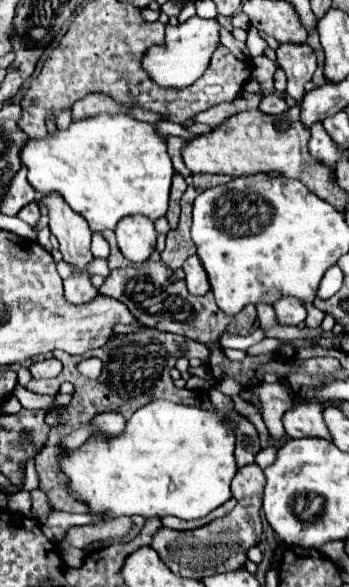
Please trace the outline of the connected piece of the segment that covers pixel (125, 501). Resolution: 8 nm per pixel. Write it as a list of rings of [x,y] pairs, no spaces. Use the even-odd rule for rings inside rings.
[[[154,400],[146,406],[142,406],[140,410],[136,410],[132,414],[132,418],[126,422],[126,428],[122,434],[118,436],[98,436],[98,434],[92,434],[80,448],[76,450],[70,450],[68,454],[64,454],[60,460],[58,460],[58,468],[60,472],[66,476],[64,480],[64,486],[68,490],[68,494],[86,504],[88,506],[88,512],[92,516],[98,516],[100,520],[112,520],[112,518],[120,518],[120,516],[142,516],[142,518],[166,518],[166,516],[176,516],[180,520],[196,520],[196,518],[202,518],[206,514],[210,514],[212,510],[216,510],[218,506],[222,506],[224,502],[228,502],[232,498],[230,494],[230,482],[236,474],[236,462],[234,462],[234,432],[232,428],[228,426],[228,420],[230,416],[226,412],[218,412],[218,410],[202,410],[202,408],[194,408],[194,406],[184,406],[184,404],[176,404],[176,402],[168,402],[168,400]]]

